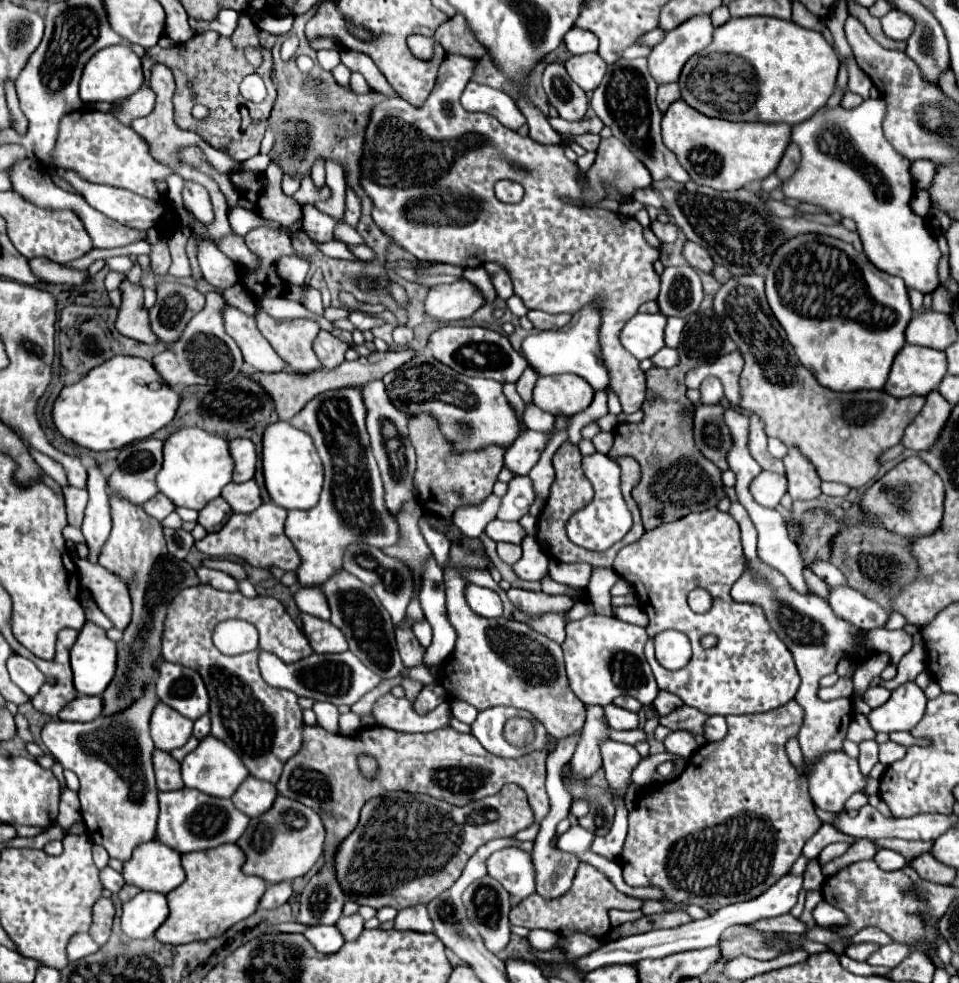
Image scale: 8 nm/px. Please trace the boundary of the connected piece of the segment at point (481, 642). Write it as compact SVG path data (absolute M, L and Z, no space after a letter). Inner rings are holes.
M461 537L461 543L451 545L449 563L445 567L445 585L447 585L447 611L451 625L459 633L455 653L445 665L445 675L439 679L451 697L457 697L477 711L489 707L507 705L515 709L529 711L537 721L541 721L549 735L555 739L565 739L575 735L583 727L583 709L575 693L571 693L563 651L555 641L535 633L529 625L499 619L483 619L473 613L465 601L467 579L461 577L457 569L479 569L485 571L487 553L479 537Z

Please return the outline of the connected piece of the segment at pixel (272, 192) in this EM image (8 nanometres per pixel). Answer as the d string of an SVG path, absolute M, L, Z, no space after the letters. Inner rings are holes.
M269 165L265 175L271 181L271 185L259 197L259 203L257 203L259 213L265 219L279 221L283 227L293 225L301 217L301 207L291 197L283 195L283 191L281 191L283 173L279 173L279 169L275 169L275 165Z

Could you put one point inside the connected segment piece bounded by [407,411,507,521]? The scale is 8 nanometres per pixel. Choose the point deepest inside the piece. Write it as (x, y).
(445, 481)

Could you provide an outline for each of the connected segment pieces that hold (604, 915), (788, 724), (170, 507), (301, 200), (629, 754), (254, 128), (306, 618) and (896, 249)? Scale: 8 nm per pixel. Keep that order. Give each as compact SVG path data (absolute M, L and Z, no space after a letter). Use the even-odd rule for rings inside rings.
M581 863L575 873L573 885L565 895L545 901L541 895L533 893L531 897L527 897L519 905L515 905L515 909L511 909L509 921L511 921L511 925L519 925L519 927L527 927L527 929L547 929L561 937L565 937L567 933L575 933L575 931L583 931L591 937L605 937L611 929L611 923L609 923L611 909L635 911L639 907L641 907L639 899L625 899L623 893L617 891L615 885L599 869L595 869L587 863Z
M797 701L767 713L727 717L729 733L725 739L697 749L677 779L663 787L643 789L637 809L629 813L629 835L621 861L625 883L631 887L659 887L665 893L661 901L665 911L675 911L675 905L719 909L755 899L787 875L805 841L821 827L809 797L807 777L789 763L785 753L785 743L797 737L803 725L801 717L803 711Z
M157 493L155 497L151 497L151 501L143 503L143 509L147 509L147 513L151 513L151 517L157 517L159 521L163 521L169 513L175 511L175 505L163 493Z
M305 177L301 181L301 187L299 191L293 195L293 199L299 203L299 205L305 205L305 203L317 203L317 201L323 201L329 197L329 187L323 187L321 191L313 185L311 177Z
M607 741L603 745L603 769L607 773L609 785L617 791L617 795L623 797L625 790L631 783L631 773L641 761L641 755L633 745L619 743L619 741Z
M241 13L239 25L231 37L223 37L215 31L205 31L205 33L195 35L191 41L187 41L175 49L161 49L159 45L155 45L147 51L159 63L169 65L175 73L175 81L177 81L175 101L173 101L175 103L175 125L179 125L179 129L187 129L187 131L201 135L211 147L223 149L239 163L243 163L245 159L259 153L259 145L261 145L261 139L265 135L265 121L269 117L271 105L275 103L275 93L277 93L277 89L271 81L272 50L262 51L263 65L259 69L255 69L253 65L249 65L249 61L243 55L243 49L247 45L261 47L259 29L249 13ZM227 41L231 41L231 45ZM251 73L257 73L265 81L265 87L267 87L267 97L259 105L243 99L243 95L239 93L239 83L243 81L245 75L251 75ZM195 103L201 103L211 111L207 119L197 121L191 117L191 109ZM243 107L247 109L247 113L253 121L253 125L249 125L245 131L241 129L241 123L243 123L241 109Z
M301 613L303 633L309 639L309 645L315 653L343 653L347 651L347 641L343 633L329 621L317 619L313 615Z
M879 99L879 103L861 103L851 111L845 111L841 107L817 111L811 119L795 125L791 141L799 145L803 157L791 181L783 183L783 193L785 197L797 199L799 203L817 205L829 215L839 213L841 217L851 217L857 223L857 233L861 235L865 255L875 267L883 269L885 273L899 275L905 281L907 289L933 293L939 287L937 265L941 259L941 251L937 247L937 241L927 231L925 221L917 217L909 207L909 201L913 197L913 181L909 173L911 161L899 155L885 139L881 127L885 115L887 105L883 99Z

